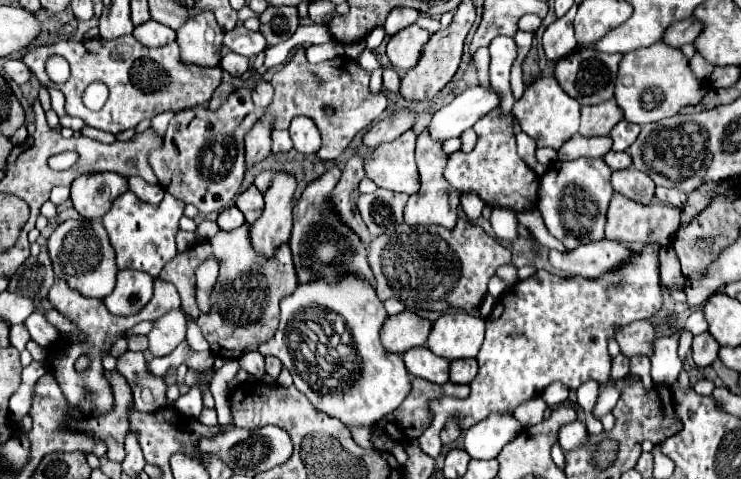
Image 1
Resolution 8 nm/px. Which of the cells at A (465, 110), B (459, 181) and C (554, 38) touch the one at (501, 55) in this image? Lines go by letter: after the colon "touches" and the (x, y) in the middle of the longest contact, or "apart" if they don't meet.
A: touches (496, 94)
B: touches (503, 110)
C: apart

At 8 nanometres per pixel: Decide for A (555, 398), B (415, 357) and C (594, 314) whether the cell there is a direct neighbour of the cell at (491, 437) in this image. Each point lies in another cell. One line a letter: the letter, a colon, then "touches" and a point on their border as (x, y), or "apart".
A: apart
B: apart
C: touches (486, 418)

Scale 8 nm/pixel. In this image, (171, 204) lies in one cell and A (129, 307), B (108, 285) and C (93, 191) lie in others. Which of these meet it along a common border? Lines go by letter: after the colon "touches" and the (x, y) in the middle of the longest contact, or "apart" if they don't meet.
A: touches (137, 270)
B: touches (110, 243)
C: touches (112, 203)

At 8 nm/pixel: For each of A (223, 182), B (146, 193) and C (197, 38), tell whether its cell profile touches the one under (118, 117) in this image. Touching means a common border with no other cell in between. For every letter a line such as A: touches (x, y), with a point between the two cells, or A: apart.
A: touches (190, 107)
B: apart
C: touches (192, 63)

